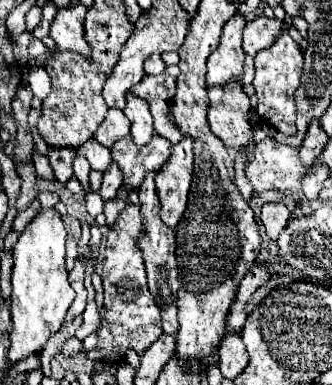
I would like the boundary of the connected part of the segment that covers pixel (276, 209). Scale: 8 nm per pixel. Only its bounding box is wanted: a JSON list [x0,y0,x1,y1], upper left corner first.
[261,203,289,239]

